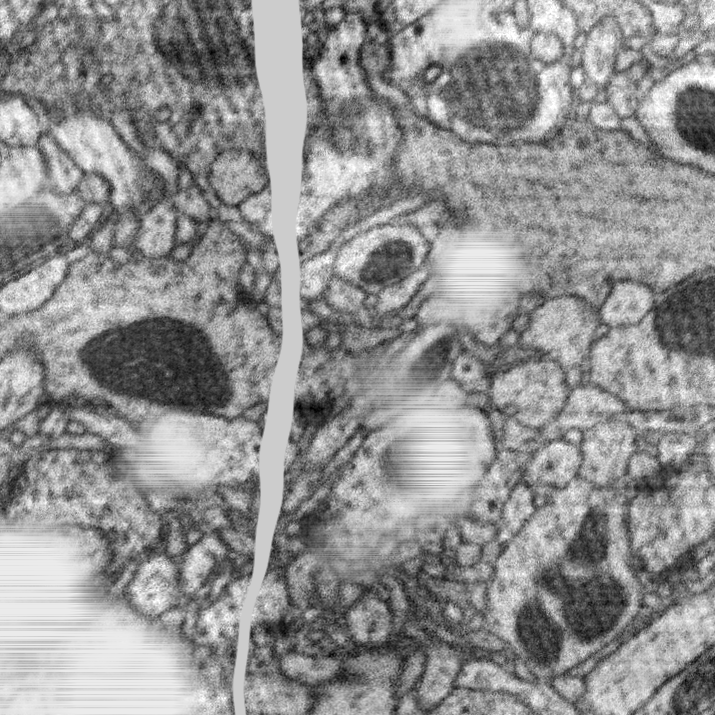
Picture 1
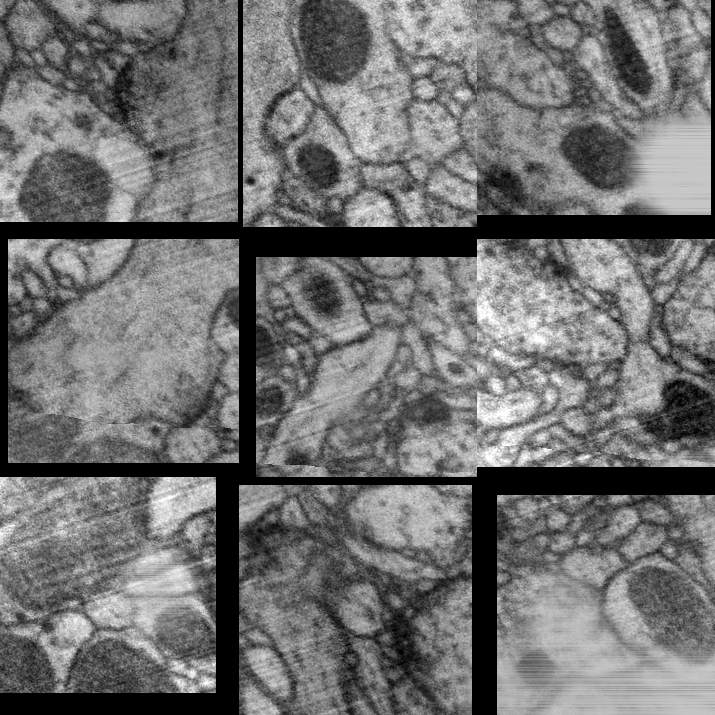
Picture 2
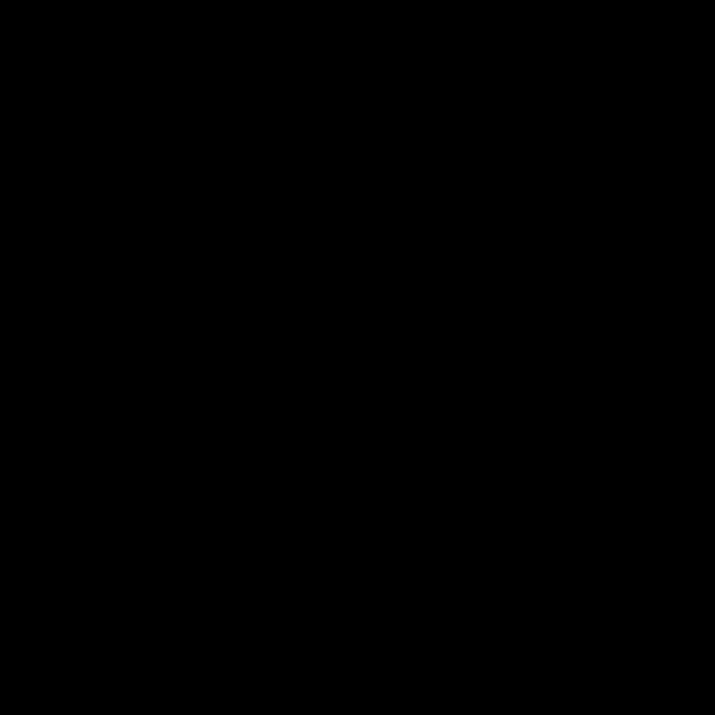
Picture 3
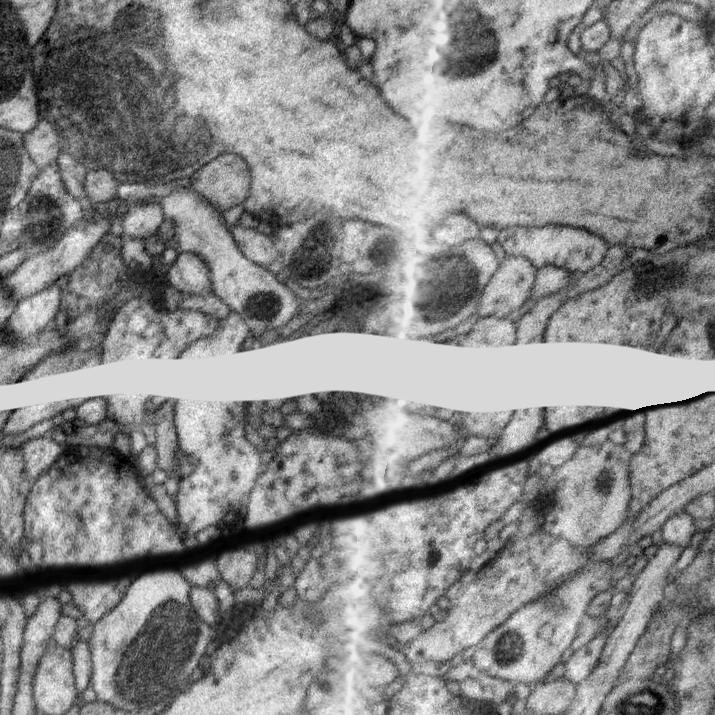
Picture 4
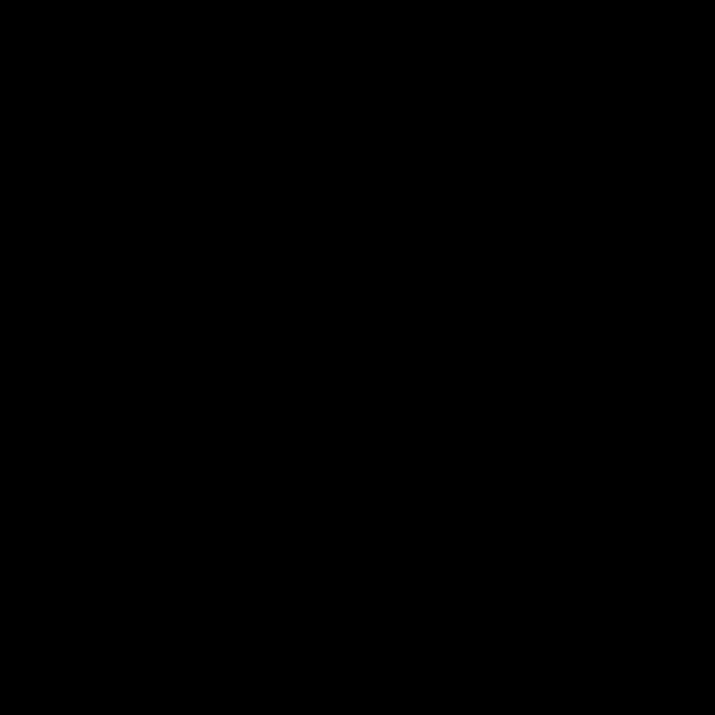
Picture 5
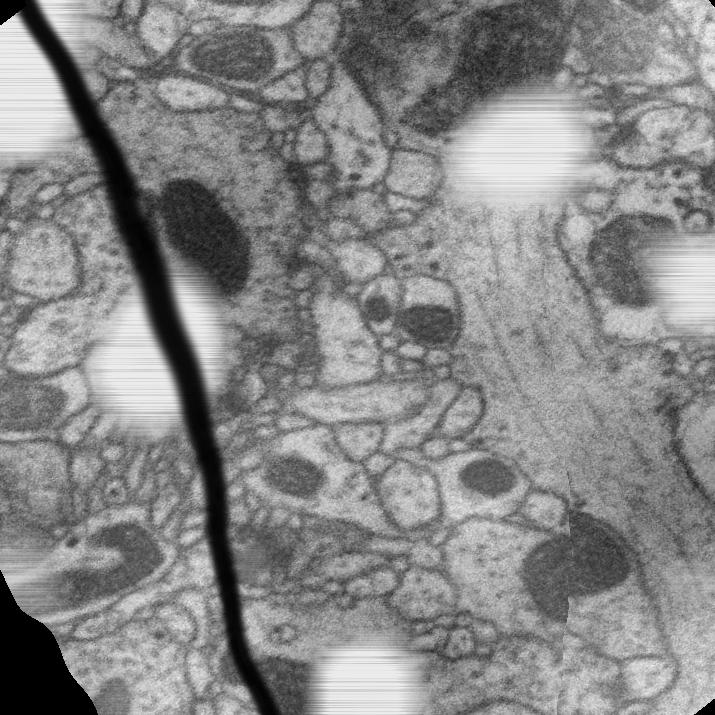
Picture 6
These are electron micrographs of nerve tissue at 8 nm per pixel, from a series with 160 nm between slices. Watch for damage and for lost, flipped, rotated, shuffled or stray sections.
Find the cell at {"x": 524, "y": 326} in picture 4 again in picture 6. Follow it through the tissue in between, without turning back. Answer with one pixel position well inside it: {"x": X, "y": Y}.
{"x": 305, "y": 472}

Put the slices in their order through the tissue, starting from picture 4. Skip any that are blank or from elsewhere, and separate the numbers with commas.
4, 2, 6, 1

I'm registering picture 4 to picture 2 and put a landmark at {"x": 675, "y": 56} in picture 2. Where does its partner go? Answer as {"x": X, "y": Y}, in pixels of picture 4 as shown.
{"x": 675, "y": 652}

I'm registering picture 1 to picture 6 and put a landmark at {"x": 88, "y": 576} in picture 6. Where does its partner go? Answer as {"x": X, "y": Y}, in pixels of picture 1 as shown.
{"x": 357, "y": 713}

